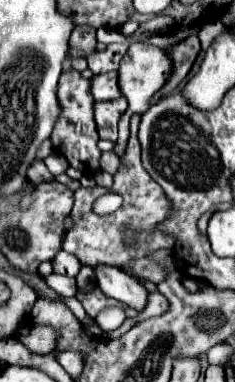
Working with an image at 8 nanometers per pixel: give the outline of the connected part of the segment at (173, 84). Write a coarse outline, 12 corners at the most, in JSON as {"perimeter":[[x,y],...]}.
{"perimeter":[[198,36],[176,44],[174,60],[172,78],[152,104],[174,92],[190,72],[198,52]]}

